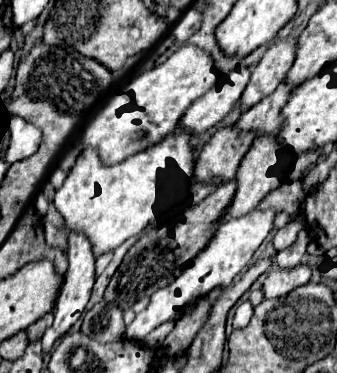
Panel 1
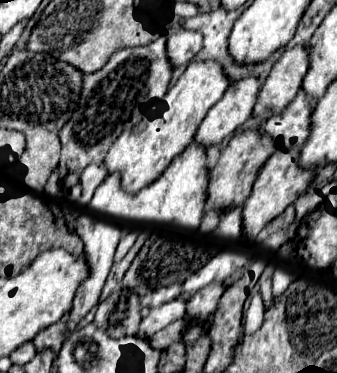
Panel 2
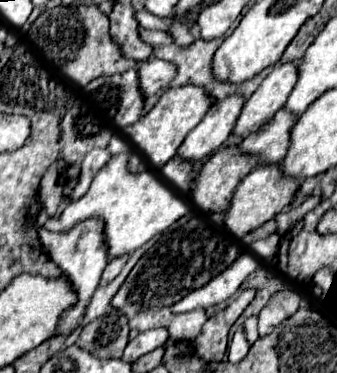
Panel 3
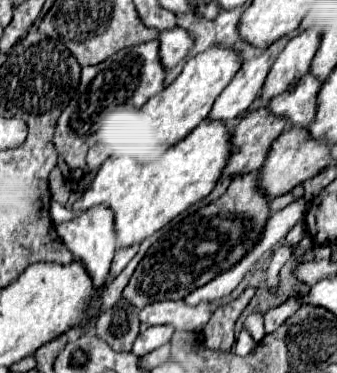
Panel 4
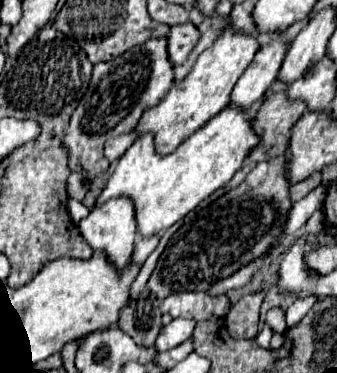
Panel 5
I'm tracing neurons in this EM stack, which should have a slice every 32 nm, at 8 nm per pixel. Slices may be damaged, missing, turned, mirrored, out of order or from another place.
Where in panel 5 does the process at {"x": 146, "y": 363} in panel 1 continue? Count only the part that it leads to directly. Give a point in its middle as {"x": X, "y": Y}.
{"x": 101, "y": 355}

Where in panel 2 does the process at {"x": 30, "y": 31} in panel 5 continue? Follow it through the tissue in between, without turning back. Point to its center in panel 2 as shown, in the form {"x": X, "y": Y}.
{"x": 10, "y": 40}

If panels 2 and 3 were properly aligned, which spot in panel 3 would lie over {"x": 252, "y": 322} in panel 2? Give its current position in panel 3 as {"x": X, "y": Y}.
{"x": 238, "y": 348}

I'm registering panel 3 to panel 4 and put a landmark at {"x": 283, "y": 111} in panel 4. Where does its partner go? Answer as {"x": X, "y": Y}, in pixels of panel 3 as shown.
{"x": 259, "y": 145}

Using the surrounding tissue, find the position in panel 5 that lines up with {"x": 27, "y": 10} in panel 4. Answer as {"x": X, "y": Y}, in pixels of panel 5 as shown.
{"x": 38, "y": 8}

